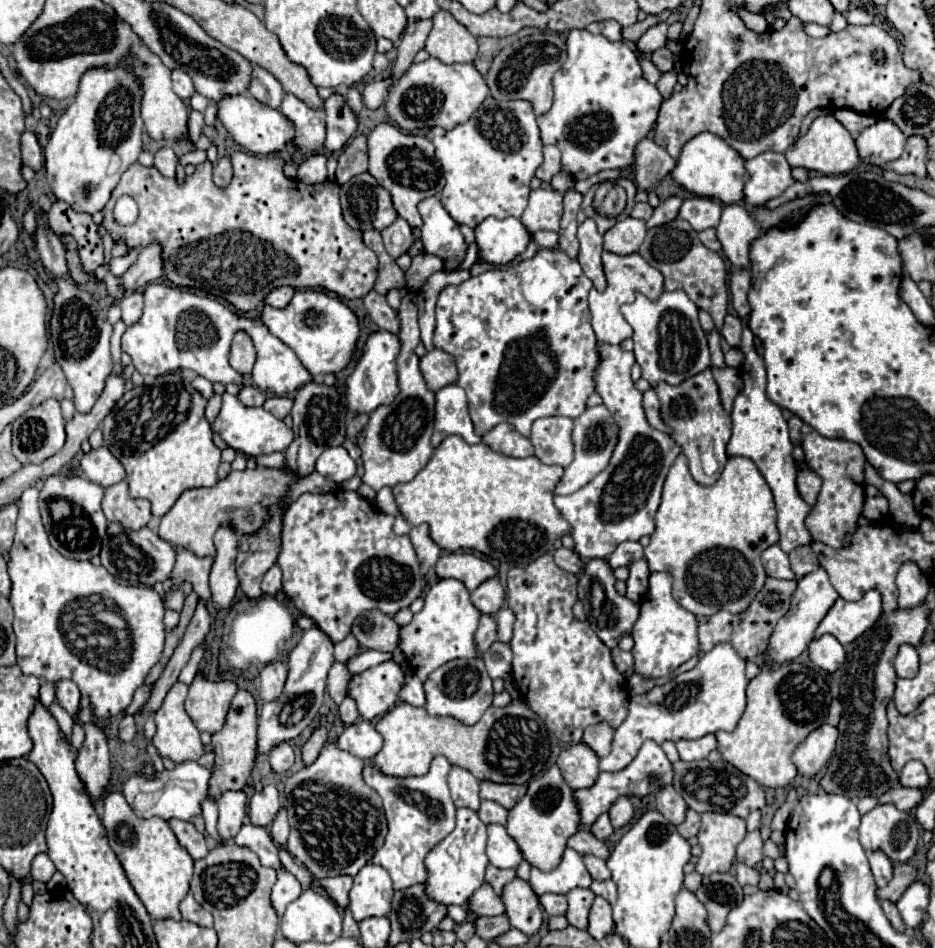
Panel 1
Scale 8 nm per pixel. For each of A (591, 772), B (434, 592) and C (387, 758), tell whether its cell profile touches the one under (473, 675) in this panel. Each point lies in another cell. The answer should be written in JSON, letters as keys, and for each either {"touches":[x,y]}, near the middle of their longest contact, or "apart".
{"A":"apart","B":{"touches":[447,661]},"C":{"touches":[457,718]}}

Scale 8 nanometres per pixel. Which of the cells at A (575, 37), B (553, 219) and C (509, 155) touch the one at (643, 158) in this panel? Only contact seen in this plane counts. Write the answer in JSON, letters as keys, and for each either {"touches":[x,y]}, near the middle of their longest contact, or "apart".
{"A":{"touches":[634,149]},"B":"apart","C":"apart"}

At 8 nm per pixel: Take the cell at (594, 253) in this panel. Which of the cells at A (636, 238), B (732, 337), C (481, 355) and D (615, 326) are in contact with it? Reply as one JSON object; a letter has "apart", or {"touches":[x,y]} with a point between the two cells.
{"A":{"touches":[602,243]},"B":"apart","C":{"touches":[584,273]},"D":{"touches":[603,274]}}

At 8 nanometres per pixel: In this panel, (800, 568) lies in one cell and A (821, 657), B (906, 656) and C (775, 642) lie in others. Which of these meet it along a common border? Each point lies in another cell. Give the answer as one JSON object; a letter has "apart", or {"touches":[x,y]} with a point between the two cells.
{"A":"apart","B":"apart","C":{"touches":[808,573]}}

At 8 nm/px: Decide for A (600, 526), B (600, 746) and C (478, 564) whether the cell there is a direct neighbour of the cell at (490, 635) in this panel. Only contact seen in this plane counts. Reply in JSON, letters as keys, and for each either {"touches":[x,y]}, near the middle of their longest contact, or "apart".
{"A":"apart","B":"apart","C":"apart"}

